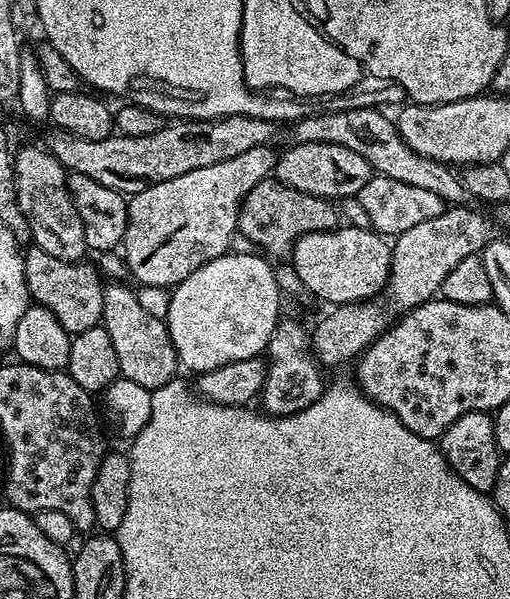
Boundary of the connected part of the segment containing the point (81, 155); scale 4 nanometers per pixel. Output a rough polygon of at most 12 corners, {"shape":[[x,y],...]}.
{"shape":[[379,107],[275,120],[180,120],[142,138],[46,147],[69,172],[135,194],[263,144],[330,142],[373,173],[470,196],[414,154]]}

